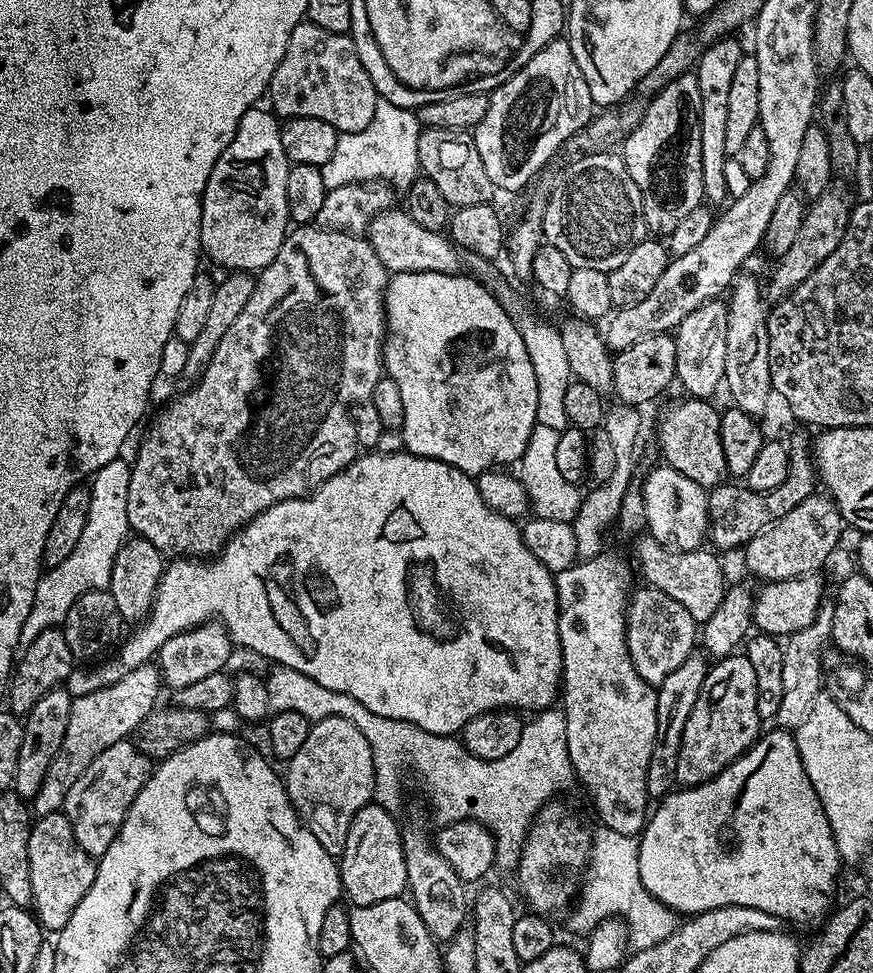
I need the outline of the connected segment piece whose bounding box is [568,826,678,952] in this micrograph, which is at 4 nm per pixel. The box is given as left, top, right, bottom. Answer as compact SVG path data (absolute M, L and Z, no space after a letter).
M603 826L597 829L592 837L592 855L588 858L586 875L570 908L572 917L568 920L569 926L576 932L589 934L603 920L619 917L628 930L627 947L637 952L662 942L662 938L670 938L678 916L642 886L642 878L638 874L639 839Z

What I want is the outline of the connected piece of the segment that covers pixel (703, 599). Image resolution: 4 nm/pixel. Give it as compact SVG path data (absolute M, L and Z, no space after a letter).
M640 538L636 544L635 567L644 575L643 583L650 588L657 588L666 593L674 602L682 602L686 610L698 622L710 618L718 610L724 600L726 583L724 584L724 568L715 551L697 550L695 552L678 552L662 547L659 542L651 538Z

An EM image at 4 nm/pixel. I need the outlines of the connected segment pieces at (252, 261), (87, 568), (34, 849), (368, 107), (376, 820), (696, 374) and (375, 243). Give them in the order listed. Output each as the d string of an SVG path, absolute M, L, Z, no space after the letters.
M257 106L248 108L246 114L242 114L242 118L238 122L238 130L234 134L234 138L230 142L230 146L226 146L226 150L222 150L222 154L218 158L218 162L214 166L214 170L210 174L210 178L206 182L206 190L202 198L202 222L200 223L200 246L205 257L208 256L216 264L221 264L224 270L235 270L238 272L255 273L261 268L265 268L270 262L274 262L274 254L278 254L278 250L282 246L284 237L290 231L290 221L288 219L288 207L286 206L286 178L290 161L286 158L286 154L282 150L282 138L280 137L281 121L267 107Z
M124 458L106 462L106 466L92 473L90 518L86 518L82 538L78 538L78 546L74 546L74 551L67 558L41 575L34 594L34 606L30 606L30 614L26 614L26 622L22 622L22 630L18 634L17 653L30 650L30 642L34 642L42 630L63 625L66 614L70 614L70 606L74 606L79 596L87 592L99 592L111 585L114 558L118 558L118 550L130 536L126 494L130 494L131 473L131 463L127 459L124 461Z
M63 811L39 817L30 830L30 884L32 908L40 927L52 934L59 934L70 922L70 914L78 910L78 902L86 898L86 890L94 886L97 861L74 838L74 830Z
M311 22L294 26L290 42L286 42L286 54L282 54L266 93L267 103L277 117L322 118L339 133L366 130L370 118L374 118L377 99L374 82L370 82L370 74L358 58L351 35L322 30Z
M375 802L362 806L358 814L354 814L354 822L350 822L350 830L346 830L346 850L338 857L340 865L340 886L343 895L348 896L347 903L358 907L371 903L383 902L387 899L403 897L408 879L406 878L406 858L404 857L404 837L402 828L396 825L396 820L389 809L383 808Z
M715 298L698 306L683 318L675 328L676 338L676 380L692 398L715 397L716 387L724 384L726 370L726 326L728 306L723 299Z
M393 206L379 212L366 233L368 245L376 251L382 266L389 273L398 272L455 272L462 268L462 256L456 244L443 231L435 232L420 226L403 207Z

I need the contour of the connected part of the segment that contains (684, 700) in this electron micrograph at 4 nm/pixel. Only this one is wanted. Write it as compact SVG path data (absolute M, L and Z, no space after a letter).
M699 655L688 656L686 662L682 662L682 666L674 670L674 674L666 674L666 678L656 688L658 730L654 738L650 766L646 766L646 790L649 797L663 798L677 787L678 750L682 746L682 730L686 730L686 718L690 718L690 710L694 710L694 702L698 702L702 682L710 667L709 661L703 655Z

